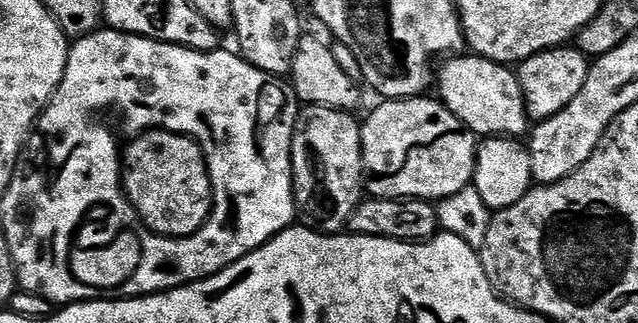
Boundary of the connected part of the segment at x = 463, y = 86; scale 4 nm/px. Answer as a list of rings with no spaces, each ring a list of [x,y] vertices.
[[[454,54],[446,62],[436,72],[437,95],[466,128],[471,128],[479,138],[522,138],[527,135],[532,121],[526,110],[526,99],[517,75],[507,65],[473,54]]]

